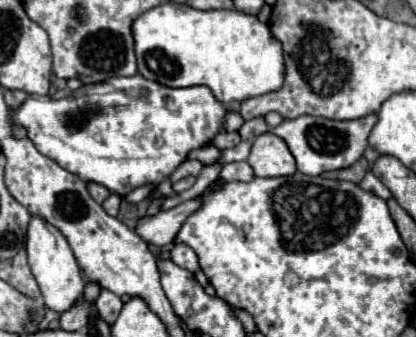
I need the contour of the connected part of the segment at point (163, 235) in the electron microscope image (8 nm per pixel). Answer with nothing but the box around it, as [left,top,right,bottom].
[134,198,200,246]

